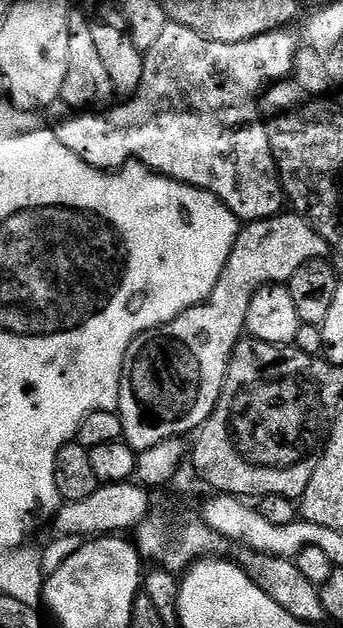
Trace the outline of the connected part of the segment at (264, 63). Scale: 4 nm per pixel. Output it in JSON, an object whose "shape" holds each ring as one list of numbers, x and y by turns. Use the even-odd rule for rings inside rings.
{"shape":[[169,22,168,27,166,29,162,29,162,37,158,37,158,41,154,41,154,45,151,49,146,52,144,56,144,68,142,69,142,85,138,85,138,89,131,95,131,97,125,98,123,100,124,103,119,107,119,105,113,106,111,109,105,110,103,113,68,113,68,116,65,117,64,120,61,121,60,124,55,124,54,130,56,136,58,137,58,141,60,144,64,146,65,151,68,152,69,155,72,156,73,159,82,163,85,167,91,169,96,173,116,173,112,171,116,171,119,167,124,167,127,163,140,163,141,168,147,169,148,171,155,173,156,175,171,180,172,182,183,185,186,187,190,187,195,189,197,192,200,191,209,191,211,198,215,200,215,202,224,204,227,211,231,213,231,215,235,215,237,220,241,224,247,225,247,223,264,223,267,219,275,220,283,207,286,207,286,200,284,198,284,193,280,185,280,173,276,170,276,162,274,161,274,157,272,156,272,150,270,149,270,141,268,140,268,134,266,133,266,129,264,128,264,120,260,114,260,101,265,91,268,90,269,87,274,83,279,83,281,81,287,80,289,76,292,75,292,70,294,69,294,61,296,60,296,54,298,53,298,49,302,46,302,39,299,34,296,35,292,32,292,29,281,29,279,31,271,31,270,33,262,33,258,37,254,37,250,41,238,41,237,43,219,43,218,41,210,41,206,37,202,37,198,33,194,33,194,29,186,29,182,25,178,25,174,22]]}

